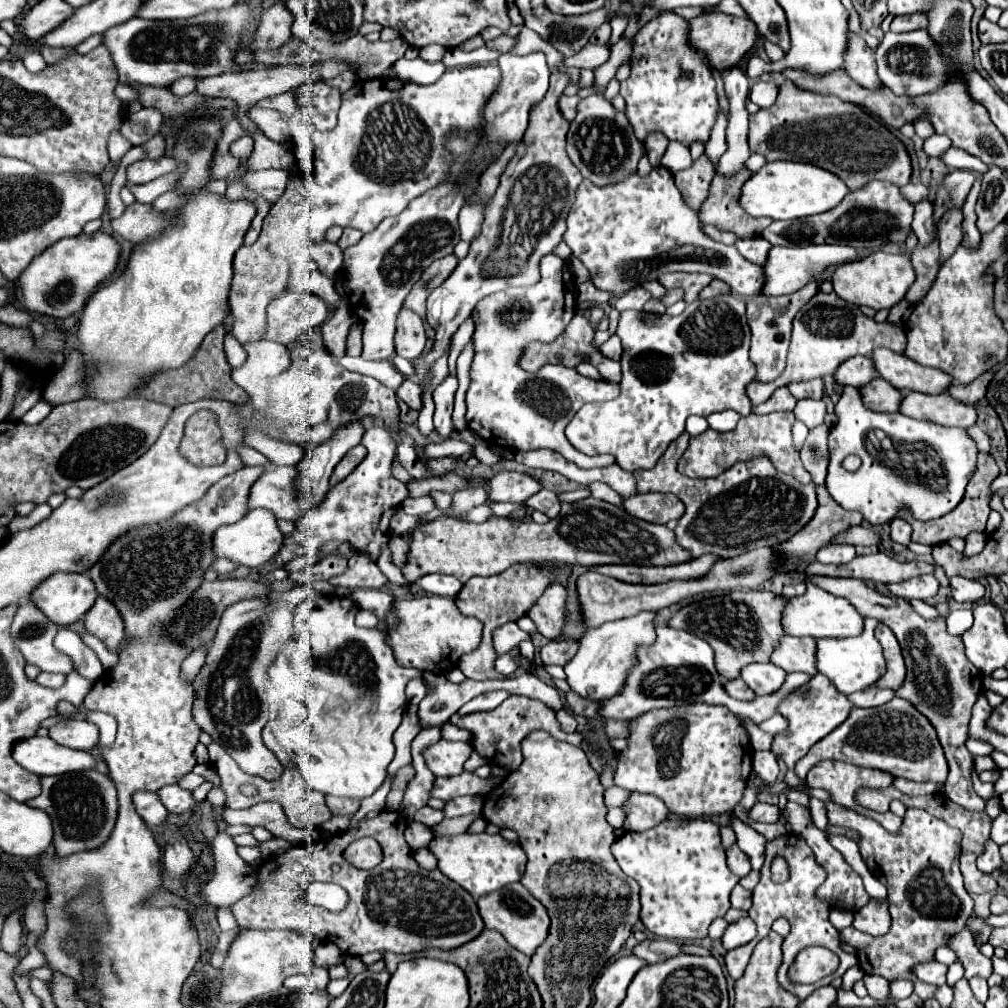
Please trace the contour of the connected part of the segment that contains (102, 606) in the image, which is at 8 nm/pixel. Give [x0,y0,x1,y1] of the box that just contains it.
[85,597,125,651]

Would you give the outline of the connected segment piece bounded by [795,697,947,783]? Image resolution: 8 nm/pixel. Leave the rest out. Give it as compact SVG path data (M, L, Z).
M895 697L881 707L853 709L851 717L843 725L839 725L839 729L835 729L831 737L823 737L823 741L819 741L819 745L815 745L811 753L795 763L797 777L805 779L809 769L825 759L881 769L893 777L905 777L909 781L945 783L947 779L947 759L935 727L929 723L927 717L923 717L923 713L915 709L911 701L901 697Z

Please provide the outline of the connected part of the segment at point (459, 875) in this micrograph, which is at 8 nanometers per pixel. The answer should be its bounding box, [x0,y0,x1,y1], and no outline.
[431,833,527,897]

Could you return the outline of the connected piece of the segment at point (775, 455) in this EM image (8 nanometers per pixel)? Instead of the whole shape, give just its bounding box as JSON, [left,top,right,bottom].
[679,411,811,483]

